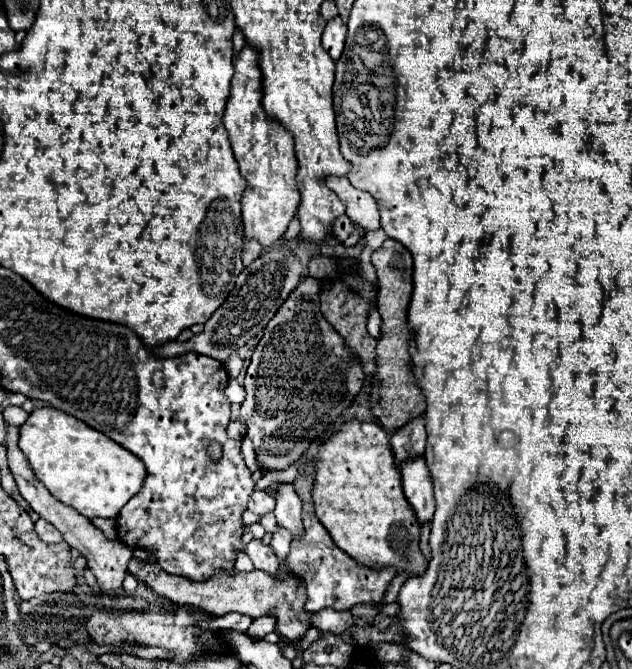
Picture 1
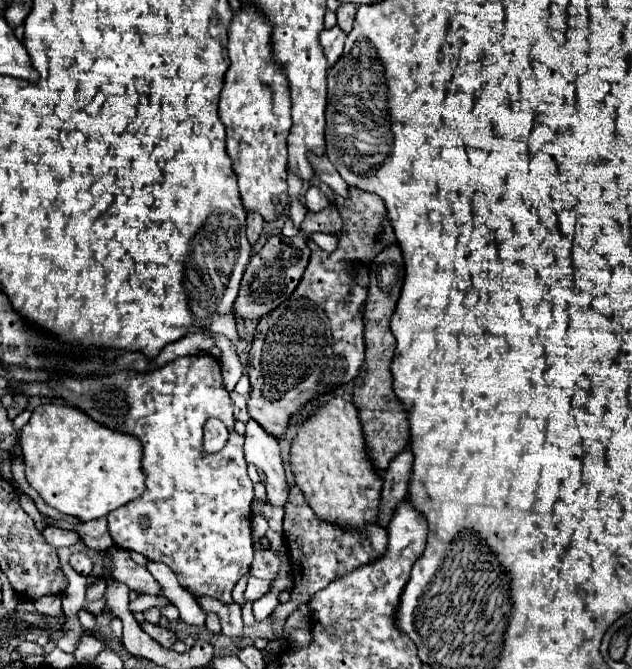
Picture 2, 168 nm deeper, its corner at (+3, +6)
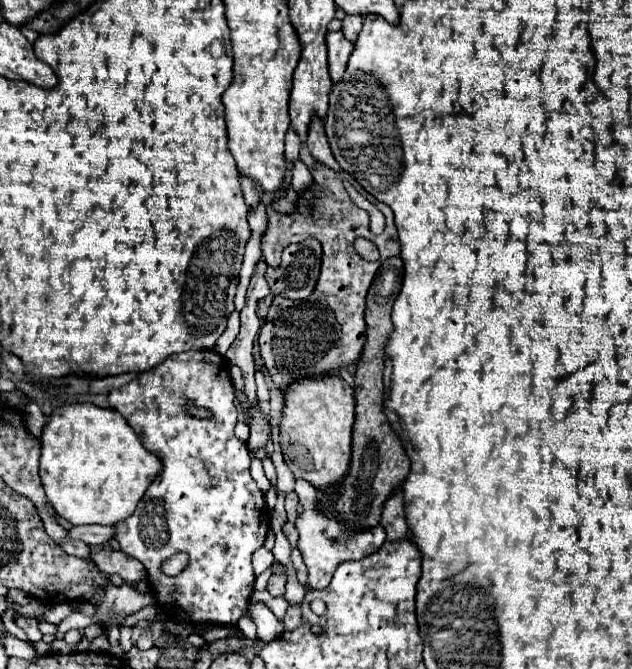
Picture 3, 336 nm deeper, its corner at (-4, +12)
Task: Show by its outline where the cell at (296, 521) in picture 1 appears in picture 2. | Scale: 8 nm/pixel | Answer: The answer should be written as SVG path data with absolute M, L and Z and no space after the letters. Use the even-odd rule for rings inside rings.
M254 420L246 422L244 440L246 440L244 442L246 462L260 468L266 476L266 492L268 492L270 504L284 506L286 498L288 498L288 490L286 490L286 476L284 476L284 468L282 468L278 440L274 436L270 436Z

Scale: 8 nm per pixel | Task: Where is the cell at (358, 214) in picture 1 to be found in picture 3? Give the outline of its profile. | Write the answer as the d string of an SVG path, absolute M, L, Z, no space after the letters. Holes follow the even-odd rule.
M313 118L311 126L309 126L309 138L307 138L307 148L309 152L313 154L313 158L329 168L333 168L335 172L341 172L337 160L333 158L331 154L331 148L329 148L329 142L327 142L327 136L325 136L325 130L323 130L323 122L319 118Z

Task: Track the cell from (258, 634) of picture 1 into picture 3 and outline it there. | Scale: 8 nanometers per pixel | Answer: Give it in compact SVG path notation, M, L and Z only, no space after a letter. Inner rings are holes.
M251 602L249 614L257 624L257 636L267 644L283 634L283 624L275 618L275 614L263 602Z

